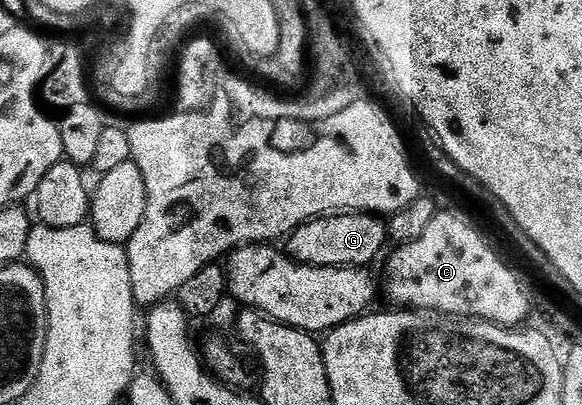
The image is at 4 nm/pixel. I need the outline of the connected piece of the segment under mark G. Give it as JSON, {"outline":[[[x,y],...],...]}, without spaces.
{"outline":[[[336,212],[330,216],[314,218],[297,227],[286,239],[285,250],[295,261],[302,266],[357,266],[370,267],[371,261],[383,250],[383,245],[388,245],[389,235],[387,222],[382,217],[374,214],[356,214],[354,212]]]}

